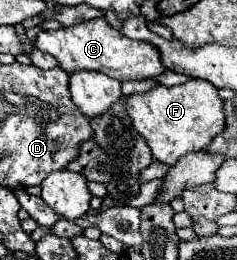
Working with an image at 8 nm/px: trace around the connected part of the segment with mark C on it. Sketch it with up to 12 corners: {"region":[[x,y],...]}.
{"region":[[104,18],[42,30],[36,48],[68,74],[116,80],[164,72],[158,48]]}

